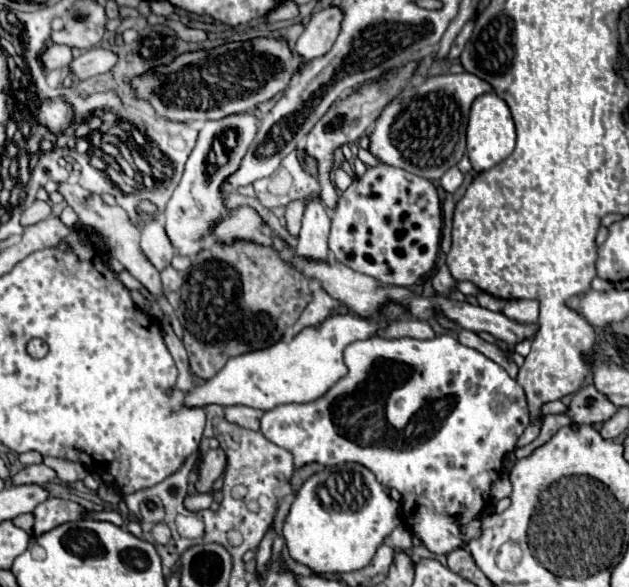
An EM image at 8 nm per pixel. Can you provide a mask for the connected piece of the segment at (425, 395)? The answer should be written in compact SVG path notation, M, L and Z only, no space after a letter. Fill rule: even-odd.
M373 336L369 340L349 344L345 350L345 364L349 368L347 376L343 376L339 382L335 382L319 400L309 402L309 404L283 404L283 406L277 406L277 408L265 412L261 418L261 434L267 440L271 440L273 444L289 450L295 458L295 468L311 464L311 462L319 462L325 466L337 466L343 462L357 462L357 464L369 468L377 476L379 484L387 486L387 488L395 488L401 492L405 524L435 554L449 554L449 552L465 546L471 538L479 536L479 532L481 532L479 514L489 500L491 484L499 478L503 456L507 452L515 450L519 436L523 434L523 430L529 424L529 408L527 408L525 390L505 372L505 368L501 368L499 364L495 364L493 360L483 356L481 352L459 344L459 340L453 336L437 336L433 340L413 340L413 338L385 340L381 336Z

